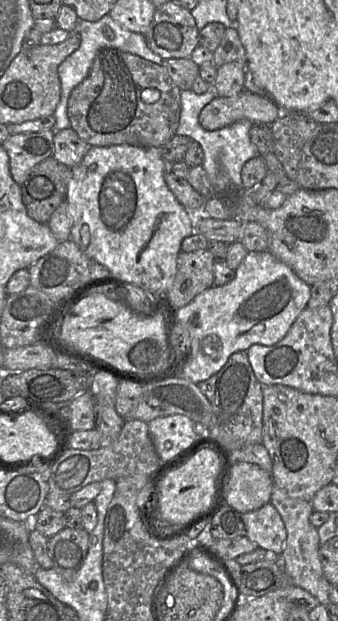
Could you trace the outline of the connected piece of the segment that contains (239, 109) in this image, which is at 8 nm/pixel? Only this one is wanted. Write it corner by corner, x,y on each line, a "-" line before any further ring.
243,90
233,97
216,97
199,114
199,123
207,131
218,130
240,120
270,126
283,111
268,96

